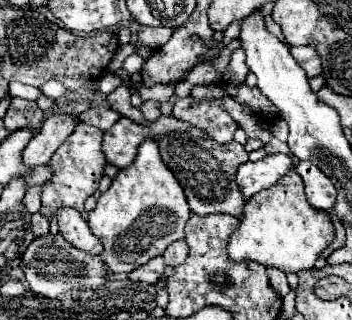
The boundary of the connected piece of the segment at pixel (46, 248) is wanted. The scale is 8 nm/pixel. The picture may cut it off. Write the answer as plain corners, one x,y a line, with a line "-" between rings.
52,232
38,236
32,240
32,244
22,254
22,270
26,274
26,280
30,284
30,290
40,296
48,298
60,298
66,292
72,290
88,290
88,288
102,288
108,282
108,270
100,256
90,256
88,252
72,246
64,240
64,236
58,232
52,236

